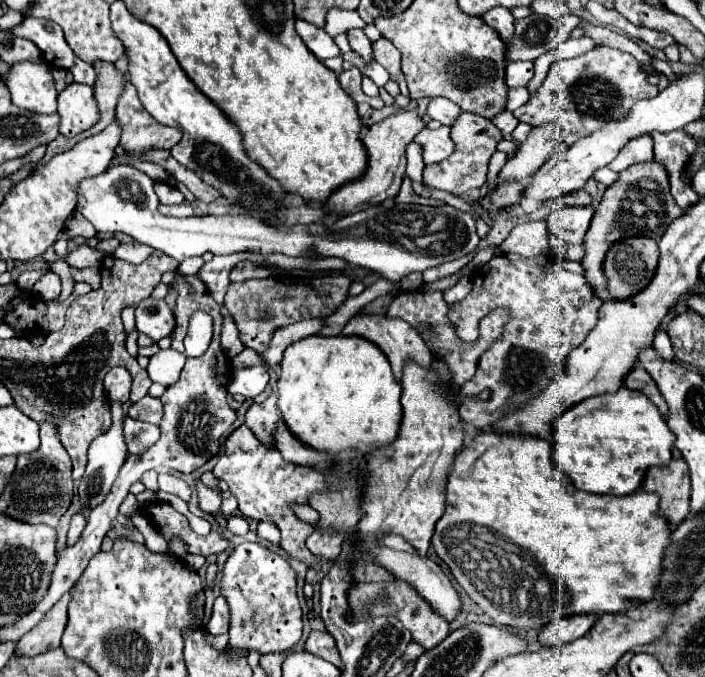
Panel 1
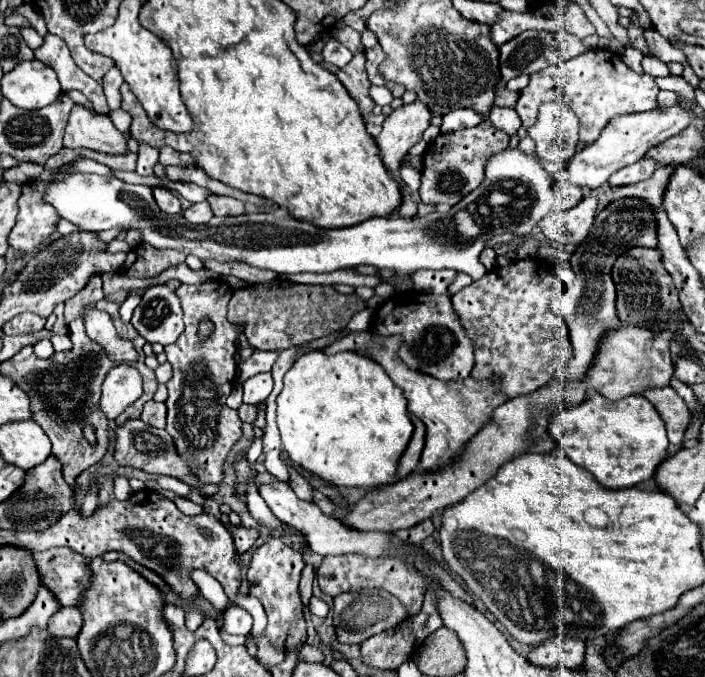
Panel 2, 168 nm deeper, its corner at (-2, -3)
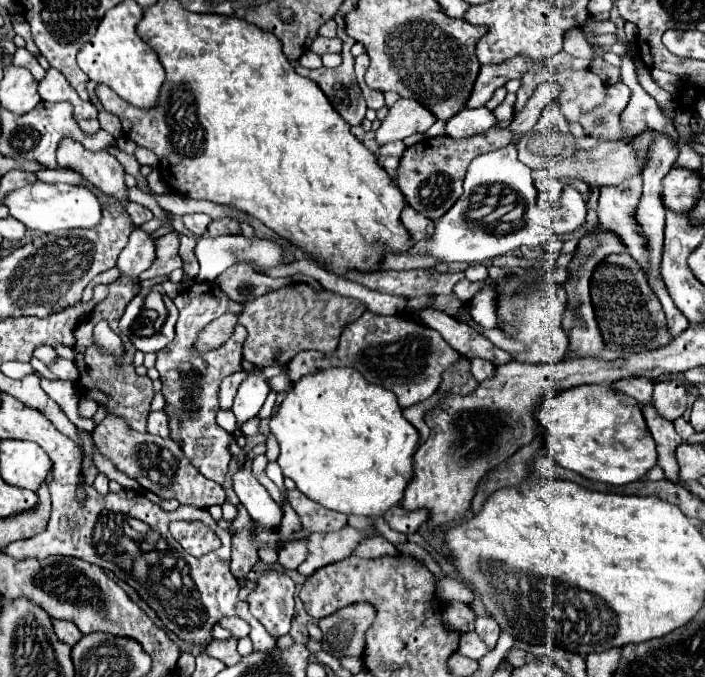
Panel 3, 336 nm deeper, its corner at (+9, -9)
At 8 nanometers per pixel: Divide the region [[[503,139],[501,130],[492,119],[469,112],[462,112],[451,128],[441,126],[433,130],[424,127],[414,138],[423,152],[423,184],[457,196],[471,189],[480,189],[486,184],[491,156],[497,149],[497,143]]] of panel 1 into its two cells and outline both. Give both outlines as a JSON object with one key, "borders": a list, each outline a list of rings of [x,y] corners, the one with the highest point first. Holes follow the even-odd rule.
{"borders":[[[[462,112],[457,118],[457,122],[454,122],[453,127],[450,128],[450,136],[454,143],[453,153],[442,161],[425,164],[423,184],[429,188],[462,196],[467,191],[480,189],[486,184],[491,156],[497,149],[497,143],[504,138],[492,119],[469,112]]],[[[441,126],[438,129],[424,129],[417,134],[414,142],[422,149],[425,164],[442,161],[453,153],[454,143],[450,136],[450,128]]]]}

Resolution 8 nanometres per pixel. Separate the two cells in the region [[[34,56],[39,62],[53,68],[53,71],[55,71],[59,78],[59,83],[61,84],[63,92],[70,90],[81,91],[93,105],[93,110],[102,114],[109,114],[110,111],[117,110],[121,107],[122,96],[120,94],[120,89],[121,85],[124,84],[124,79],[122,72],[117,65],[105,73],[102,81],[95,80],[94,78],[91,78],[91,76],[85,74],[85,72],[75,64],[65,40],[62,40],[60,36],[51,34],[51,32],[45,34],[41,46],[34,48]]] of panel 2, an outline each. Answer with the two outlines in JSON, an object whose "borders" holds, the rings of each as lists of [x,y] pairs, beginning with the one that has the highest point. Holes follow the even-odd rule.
{"borders":[[[[51,32],[45,34],[41,46],[34,48],[34,56],[39,62],[53,68],[63,92],[81,91],[93,105],[93,110],[102,114],[110,113],[102,81],[91,78],[75,64],[67,43],[60,36]]],[[[115,65],[111,70],[105,73],[102,78],[102,86],[105,92],[110,111],[117,110],[121,107],[122,96],[120,94],[121,85],[124,79],[121,70]]]]}

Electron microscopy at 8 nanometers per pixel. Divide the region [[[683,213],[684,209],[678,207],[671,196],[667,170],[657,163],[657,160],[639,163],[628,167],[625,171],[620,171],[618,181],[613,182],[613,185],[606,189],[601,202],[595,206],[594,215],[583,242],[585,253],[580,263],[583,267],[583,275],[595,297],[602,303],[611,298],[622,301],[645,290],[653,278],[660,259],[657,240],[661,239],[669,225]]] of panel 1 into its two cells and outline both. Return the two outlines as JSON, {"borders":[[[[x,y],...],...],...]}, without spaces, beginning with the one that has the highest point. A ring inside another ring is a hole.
{"borders":[[[[657,160],[639,163],[620,171],[618,181],[606,189],[601,202],[595,206],[583,242],[585,253],[580,263],[583,275],[595,297],[602,303],[612,298],[604,275],[604,262],[612,245],[628,237],[649,237],[657,241],[661,239],[669,225],[683,213],[684,209],[678,207],[671,196],[667,170],[657,163]]],[[[628,237],[612,245],[604,262],[604,275],[611,297],[615,301],[622,301],[645,290],[653,278],[659,259],[658,242],[649,237]]]]}

